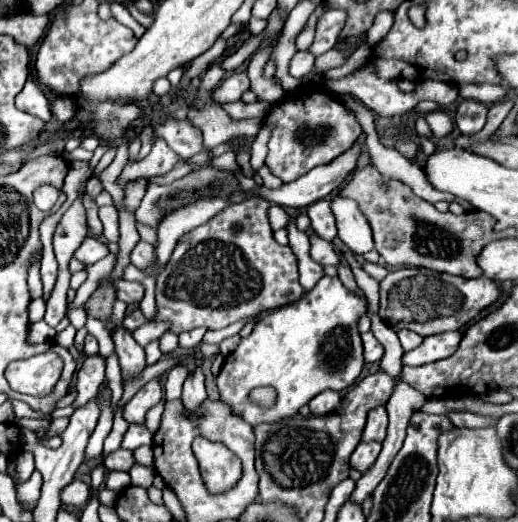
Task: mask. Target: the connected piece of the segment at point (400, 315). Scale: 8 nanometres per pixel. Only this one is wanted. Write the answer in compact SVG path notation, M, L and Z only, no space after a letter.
M404 267L390 271L380 283L380 319L394 331L410 329L422 337L454 331L468 325L482 309L494 303L500 295L498 285L492 279L464 279L448 273L436 273L428 269Z

